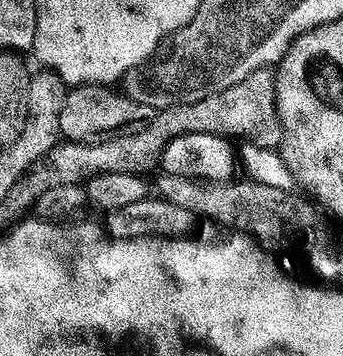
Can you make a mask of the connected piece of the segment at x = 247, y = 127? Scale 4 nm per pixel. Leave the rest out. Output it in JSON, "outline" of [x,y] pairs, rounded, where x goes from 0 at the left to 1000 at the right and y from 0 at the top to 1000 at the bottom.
{"outline":[[[758,191],[720,208],[720,219],[708,219],[703,230],[685,230],[685,242],[662,242],[662,253],[618,258],[603,264],[603,275],[580,275],[569,287],[499,292],[490,303],[466,306],[434,348],[405,362],[379,365],[350,382],[329,382],[318,393],[294,393],[286,404],[224,404],[224,494],[239,511],[251,511],[271,494],[303,483],[434,489],[446,469],[455,475],[466,463],[469,435],[487,399],[534,376],[627,376],[679,399],[735,399],[755,413],[805,419],[819,399],[819,346],[810,340],[802,303],[796,202],[784,191]]]}

